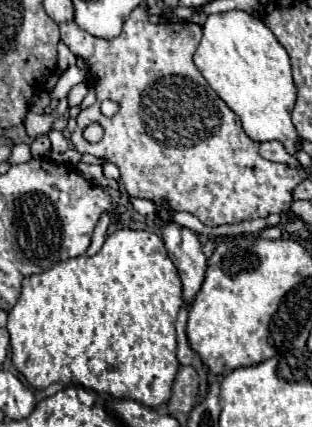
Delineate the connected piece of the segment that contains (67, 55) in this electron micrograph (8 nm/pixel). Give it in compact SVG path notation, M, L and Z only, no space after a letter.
M60 41L58 43L58 69L60 71L64 71L68 65L72 65L72 63L76 63L76 57L72 55L72 51Z

